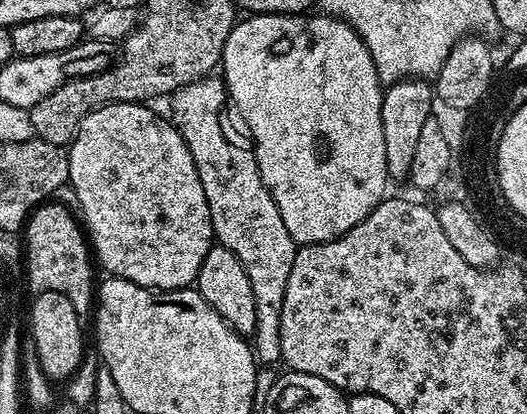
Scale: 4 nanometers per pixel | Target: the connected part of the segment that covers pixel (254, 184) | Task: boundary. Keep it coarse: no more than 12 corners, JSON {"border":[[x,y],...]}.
{"border":[[227,85],[174,92],[214,239],[249,274],[255,359],[281,360],[296,242],[254,147],[223,129]]}

